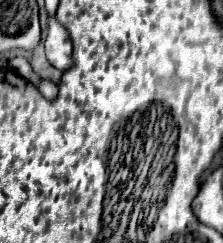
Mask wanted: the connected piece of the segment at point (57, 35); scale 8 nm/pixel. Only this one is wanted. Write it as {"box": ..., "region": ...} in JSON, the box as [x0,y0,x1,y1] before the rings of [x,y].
{"box":[46,18,72,70],"region":[[[48,18],[46,54],[48,54],[48,60],[56,64],[56,68],[60,70],[72,66],[72,40],[68,32],[54,18]]]}

